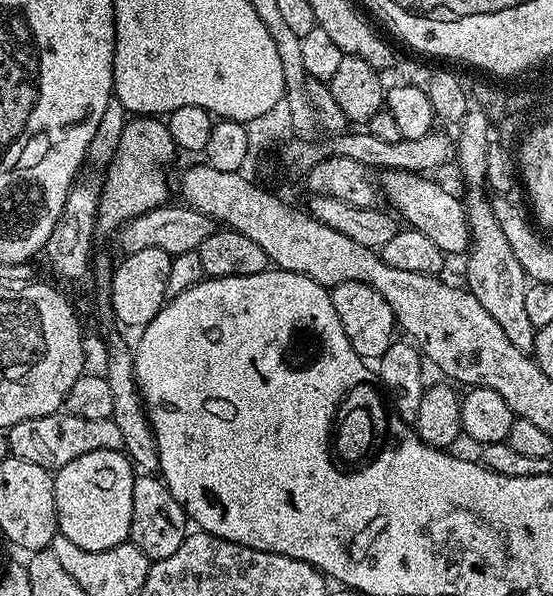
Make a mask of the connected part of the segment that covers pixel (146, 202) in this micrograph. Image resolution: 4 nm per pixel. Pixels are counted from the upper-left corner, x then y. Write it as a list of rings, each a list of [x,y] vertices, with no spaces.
[[[134,116],[127,121],[120,136],[119,146],[116,148],[115,156],[105,172],[106,179],[103,182],[102,195],[98,198],[98,227],[99,231],[113,235],[121,230],[128,220],[140,216],[156,208],[167,205],[170,194],[170,182],[166,179],[166,165],[176,155],[176,147],[169,128],[165,121],[158,116]]]

